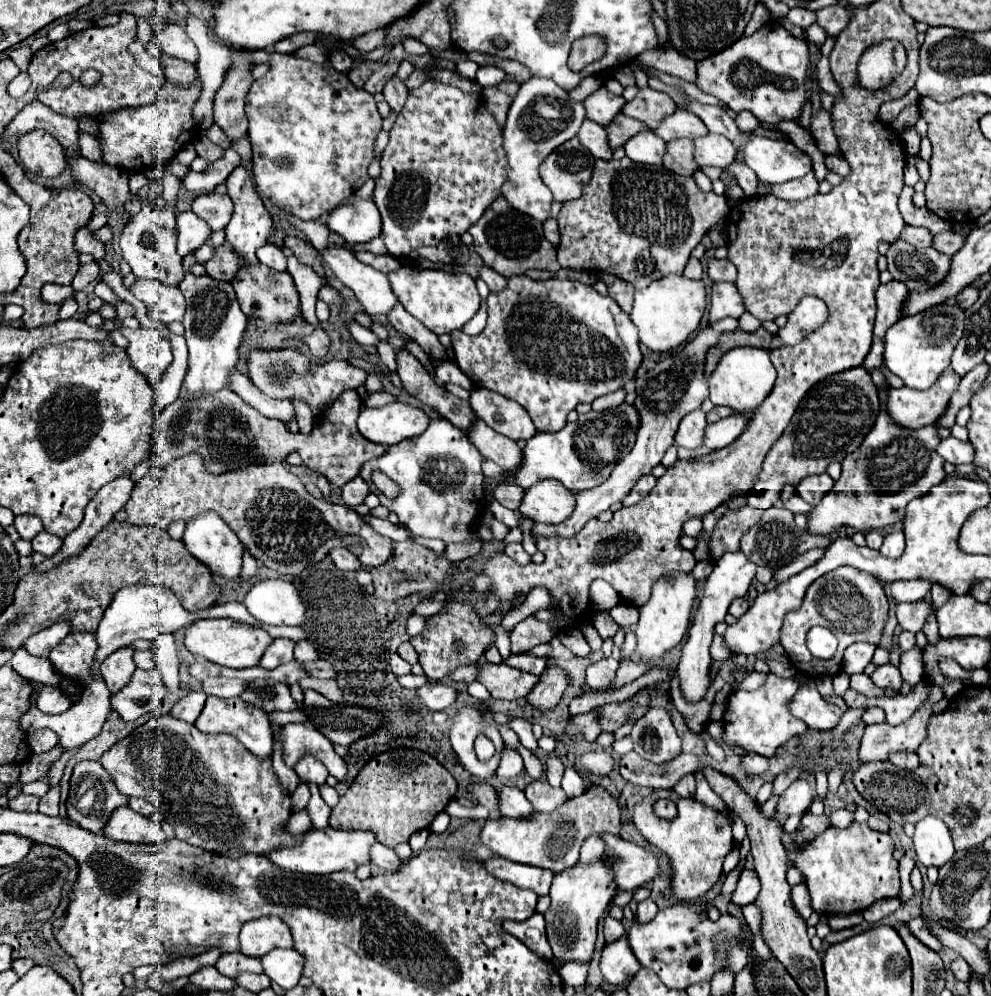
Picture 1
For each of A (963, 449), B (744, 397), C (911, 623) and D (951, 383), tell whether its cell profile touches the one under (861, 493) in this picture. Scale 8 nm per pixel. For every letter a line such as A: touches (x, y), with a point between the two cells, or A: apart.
A: touches (938, 453)
B: apart
C: apart
D: touches (898, 423)

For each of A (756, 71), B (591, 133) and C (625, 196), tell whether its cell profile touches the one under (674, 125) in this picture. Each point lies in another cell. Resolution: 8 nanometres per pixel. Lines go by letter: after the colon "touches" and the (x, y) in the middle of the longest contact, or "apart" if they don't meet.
A: apart
B: apart
C: apart

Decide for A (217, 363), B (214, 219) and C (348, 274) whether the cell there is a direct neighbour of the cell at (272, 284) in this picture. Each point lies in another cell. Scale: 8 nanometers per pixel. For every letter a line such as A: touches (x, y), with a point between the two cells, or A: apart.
A: touches (238, 301)
B: apart
C: apart

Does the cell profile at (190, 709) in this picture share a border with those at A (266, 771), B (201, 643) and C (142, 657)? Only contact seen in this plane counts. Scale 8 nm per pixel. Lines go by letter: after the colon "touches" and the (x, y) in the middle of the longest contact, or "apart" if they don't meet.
A: touches (181, 719)
B: apart
C: apart

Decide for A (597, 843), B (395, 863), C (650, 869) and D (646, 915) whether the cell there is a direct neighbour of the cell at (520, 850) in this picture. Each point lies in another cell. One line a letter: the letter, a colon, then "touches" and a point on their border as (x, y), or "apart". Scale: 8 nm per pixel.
A: touches (586, 839)
B: apart
C: touches (610, 833)
D: apart

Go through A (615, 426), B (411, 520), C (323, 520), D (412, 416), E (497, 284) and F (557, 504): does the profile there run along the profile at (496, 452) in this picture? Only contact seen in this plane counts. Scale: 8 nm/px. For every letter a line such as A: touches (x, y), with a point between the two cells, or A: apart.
A: touches (521, 462)
B: touches (475, 446)
C: apart
D: apart
E: apart
F: apart

